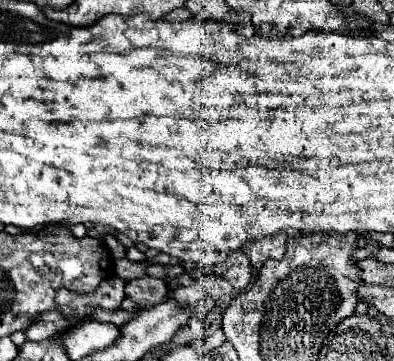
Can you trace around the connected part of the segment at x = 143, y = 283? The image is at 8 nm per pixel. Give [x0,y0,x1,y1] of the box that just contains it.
[126,275,168,308]

